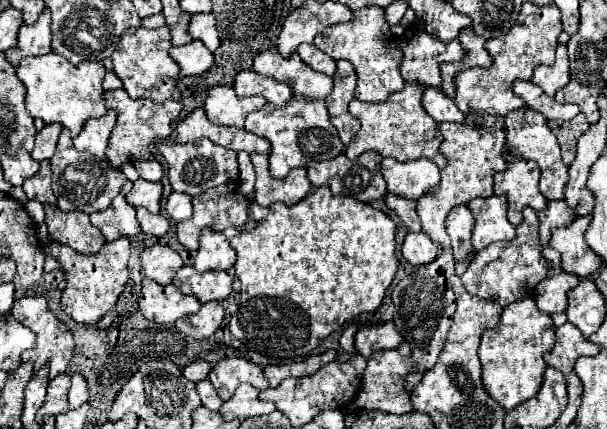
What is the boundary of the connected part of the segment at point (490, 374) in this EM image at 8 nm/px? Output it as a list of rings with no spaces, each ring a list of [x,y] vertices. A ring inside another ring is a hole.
[[[523,299],[519,303],[505,307],[501,311],[497,327],[487,329],[483,333],[479,347],[479,359],[483,365],[483,373],[481,373],[483,387],[487,395],[493,397],[507,411],[531,399],[539,391],[545,371],[543,353],[549,351],[555,343],[553,331],[555,327],[551,317],[541,313],[535,307],[533,299]]]

